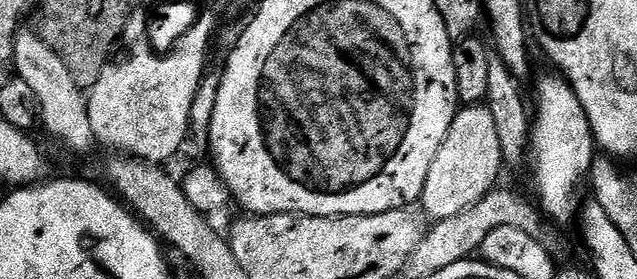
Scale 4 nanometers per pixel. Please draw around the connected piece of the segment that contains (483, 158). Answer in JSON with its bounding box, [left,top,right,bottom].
[423,104,504,221]

